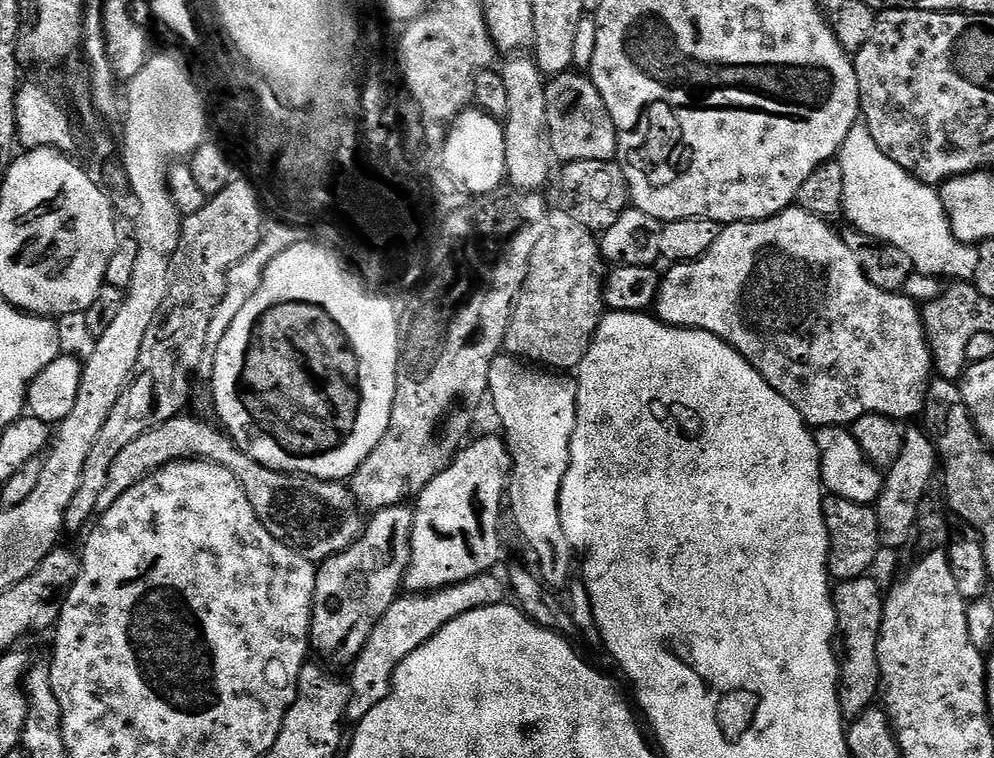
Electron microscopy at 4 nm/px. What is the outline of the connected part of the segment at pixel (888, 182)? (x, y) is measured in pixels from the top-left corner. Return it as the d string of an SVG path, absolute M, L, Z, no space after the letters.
M858 122L850 134L846 134L838 159L846 181L842 216L852 223L855 231L898 246L919 275L921 272L924 276L945 276L948 282L972 280L974 270L978 270L978 247L963 244L957 238L939 191L902 170L898 162L886 158L886 154L878 150L878 142L874 142L867 124Z

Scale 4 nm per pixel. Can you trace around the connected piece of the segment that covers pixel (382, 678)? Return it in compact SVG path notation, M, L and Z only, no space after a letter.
M480 572L474 578L466 578L457 584L439 588L436 592L417 592L415 594L401 594L397 596L396 601L390 606L390 610L386 610L386 614L382 614L378 626L374 626L374 630L370 630L370 638L366 638L366 646L360 651L358 658L352 661L350 665L352 680L350 679L348 720L358 722L362 718L366 718L366 714L370 714L370 710L374 710L374 706L378 706L378 702L385 700L390 694L392 679L400 663L406 658L410 658L410 654L414 654L414 650L421 648L430 638L434 638L434 634L438 634L450 622L462 618L462 614L473 612L479 608L498 606L505 603L505 600L505 581L501 577L499 580L496 574L492 572Z

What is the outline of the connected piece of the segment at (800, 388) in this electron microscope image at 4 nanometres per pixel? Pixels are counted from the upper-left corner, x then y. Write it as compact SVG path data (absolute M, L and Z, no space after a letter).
M793 206L765 220L747 220L721 227L718 242L710 246L706 255L685 264L673 264L667 269L668 273L663 273L654 305L655 315L663 324L672 324L675 328L697 328L725 340L759 370L762 378L766 378L766 382L770 382L770 386L774 386L774 390L778 390L778 394L782 394L782 398L786 398L786 402L790 402L790 406L802 414L805 424L813 429L851 426L866 414L882 414L891 420L908 422L911 416L919 417L923 413L924 397L928 395L928 385L934 376L932 349L924 333L921 309L915 308L907 300L907 295L878 290L878 286L871 284L854 250L850 250L847 239L843 235L839 236L832 226L822 217Z

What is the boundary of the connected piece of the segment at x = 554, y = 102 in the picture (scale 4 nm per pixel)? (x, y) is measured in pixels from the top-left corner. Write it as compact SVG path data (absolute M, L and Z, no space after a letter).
M569 70L561 76L551 77L546 84L546 106L548 137L557 161L615 161L616 127L610 118L610 110L606 110L606 102L602 102L602 94L598 94L598 90L587 75Z

